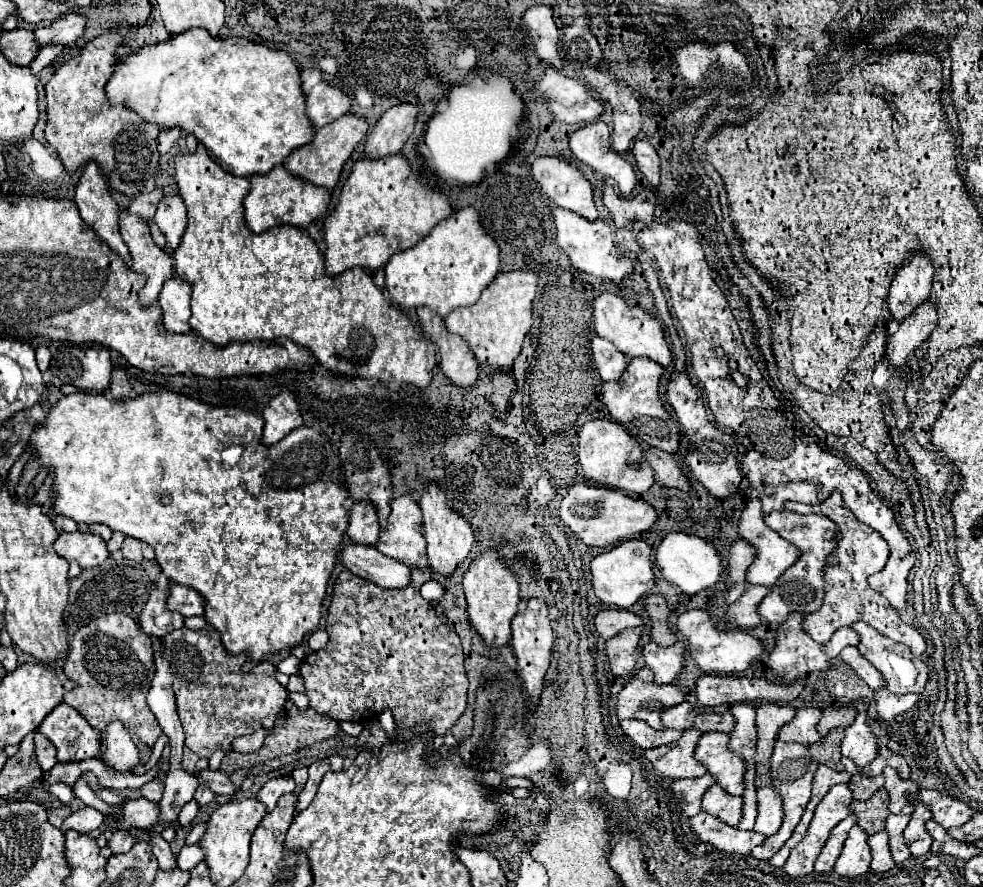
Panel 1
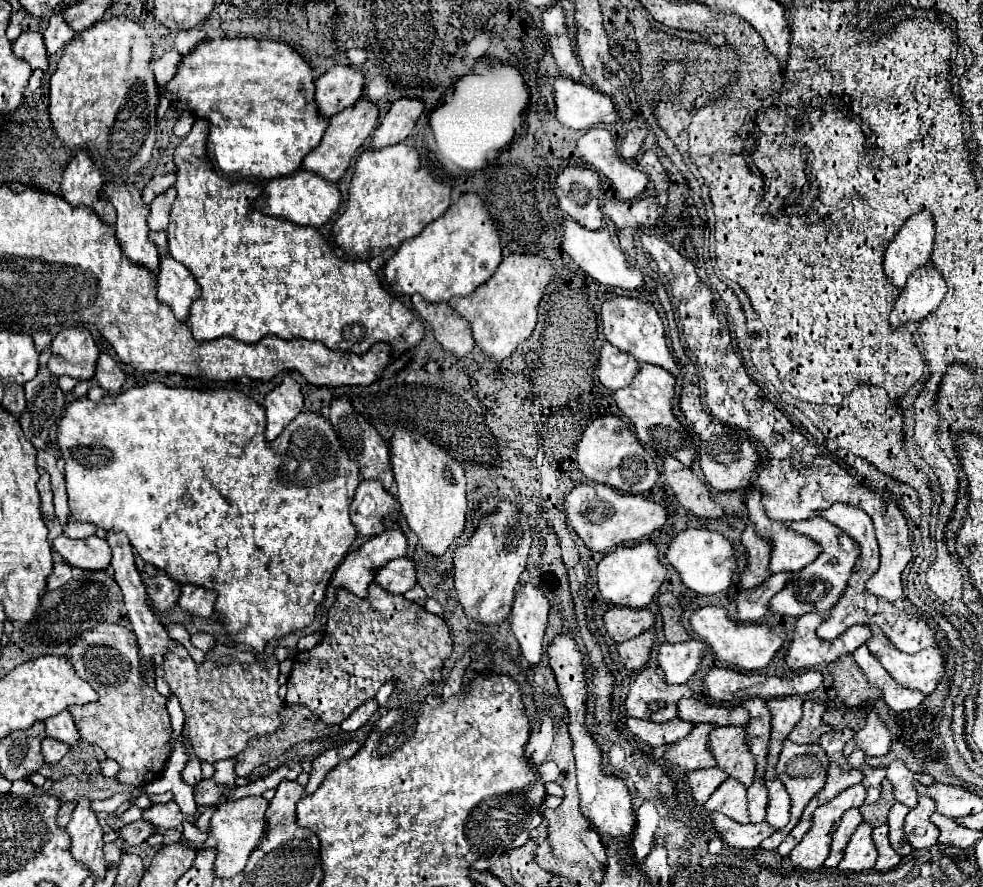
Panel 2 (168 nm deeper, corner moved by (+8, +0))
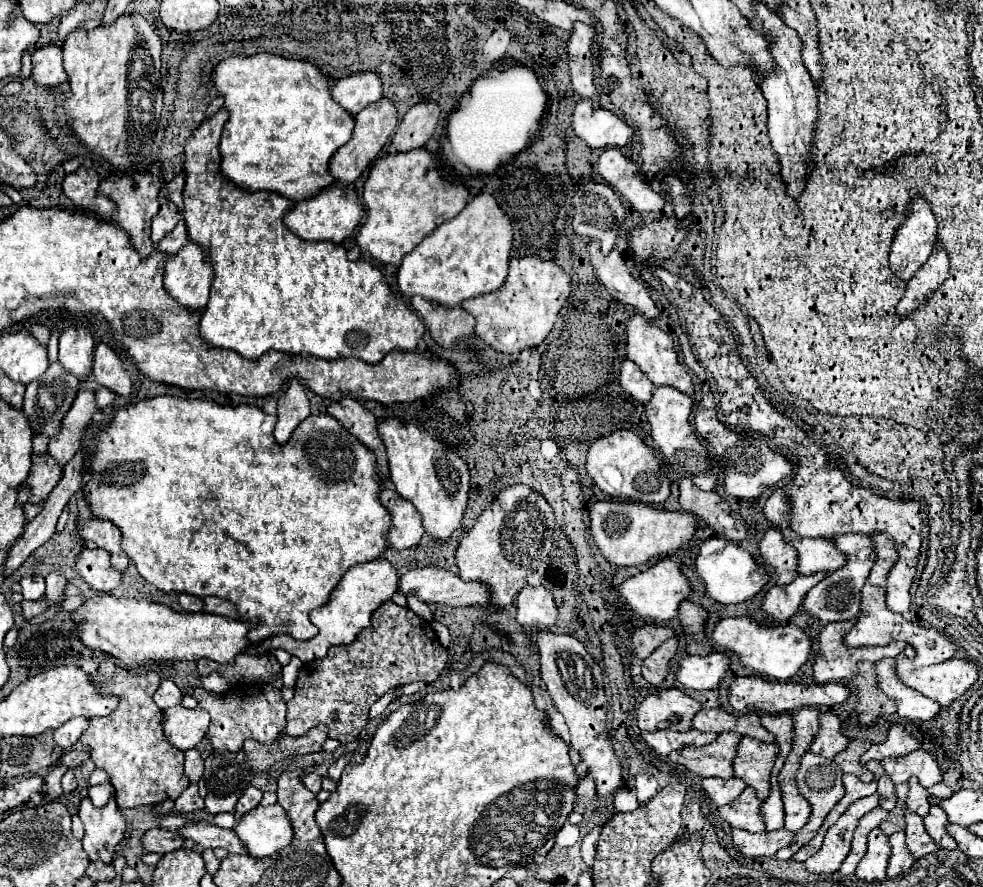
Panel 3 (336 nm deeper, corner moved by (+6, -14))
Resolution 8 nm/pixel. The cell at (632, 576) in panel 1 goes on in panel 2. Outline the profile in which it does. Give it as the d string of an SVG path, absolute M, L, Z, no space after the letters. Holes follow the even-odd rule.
M642 542L632 548L618 546L610 554L606 554L598 564L596 576L600 592L606 600L628 608L646 608L654 600L666 578L666 566L658 560L658 548L652 542Z

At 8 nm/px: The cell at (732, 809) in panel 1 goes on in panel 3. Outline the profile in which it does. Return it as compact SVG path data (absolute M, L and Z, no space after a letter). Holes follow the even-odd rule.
M746 788L732 804L722 806L718 812L732 828L742 828L746 832L764 832L764 822L758 806L760 800L756 794L752 794L752 788Z

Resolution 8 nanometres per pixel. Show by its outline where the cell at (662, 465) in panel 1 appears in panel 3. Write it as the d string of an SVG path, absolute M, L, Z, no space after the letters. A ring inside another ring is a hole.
M690 478L680 480L680 506L684 512L704 520L716 534L726 536L728 540L744 540L746 538L746 522L736 516L728 504L724 512L724 498L716 492L700 490Z

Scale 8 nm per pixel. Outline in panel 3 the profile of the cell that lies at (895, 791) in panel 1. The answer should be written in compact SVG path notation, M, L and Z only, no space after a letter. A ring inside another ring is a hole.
M916 778L908 780L908 786L910 786L910 792L908 792L908 798L906 798L906 806L910 812L916 812L918 816L926 816L928 814L928 790L920 786L920 782Z

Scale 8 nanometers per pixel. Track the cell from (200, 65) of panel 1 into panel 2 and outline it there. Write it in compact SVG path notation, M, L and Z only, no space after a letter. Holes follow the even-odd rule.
M256 38L204 40L194 52L182 58L168 90L174 94L178 108L190 110L198 118L210 122L208 156L216 164L218 172L228 178L272 180L290 176L302 168L304 156L320 144L328 128L328 120L318 114L314 102L316 90L310 64L284 42Z

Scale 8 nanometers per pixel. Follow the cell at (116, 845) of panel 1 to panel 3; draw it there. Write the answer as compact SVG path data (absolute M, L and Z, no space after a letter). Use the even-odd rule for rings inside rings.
M152 828L142 836L144 850L156 854L168 854L172 850L180 850L182 842L184 838L178 832L170 832L166 828Z

